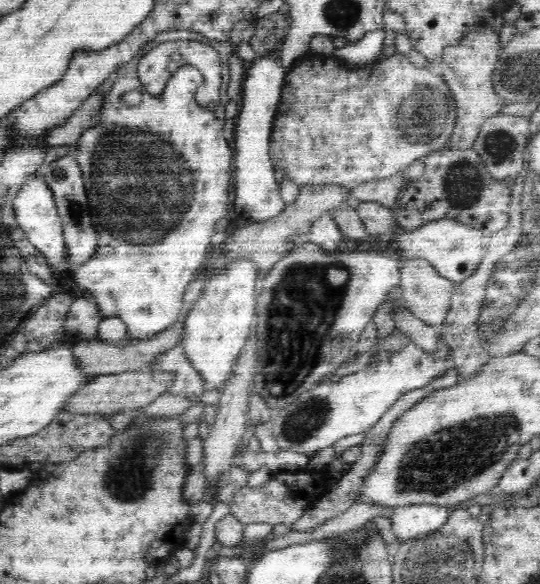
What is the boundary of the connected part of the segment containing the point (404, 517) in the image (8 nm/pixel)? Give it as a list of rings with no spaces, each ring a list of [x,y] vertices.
[[[413,504],[393,508],[389,518],[392,532],[405,541],[425,537],[429,532],[441,529],[449,517],[447,506],[435,504]]]

